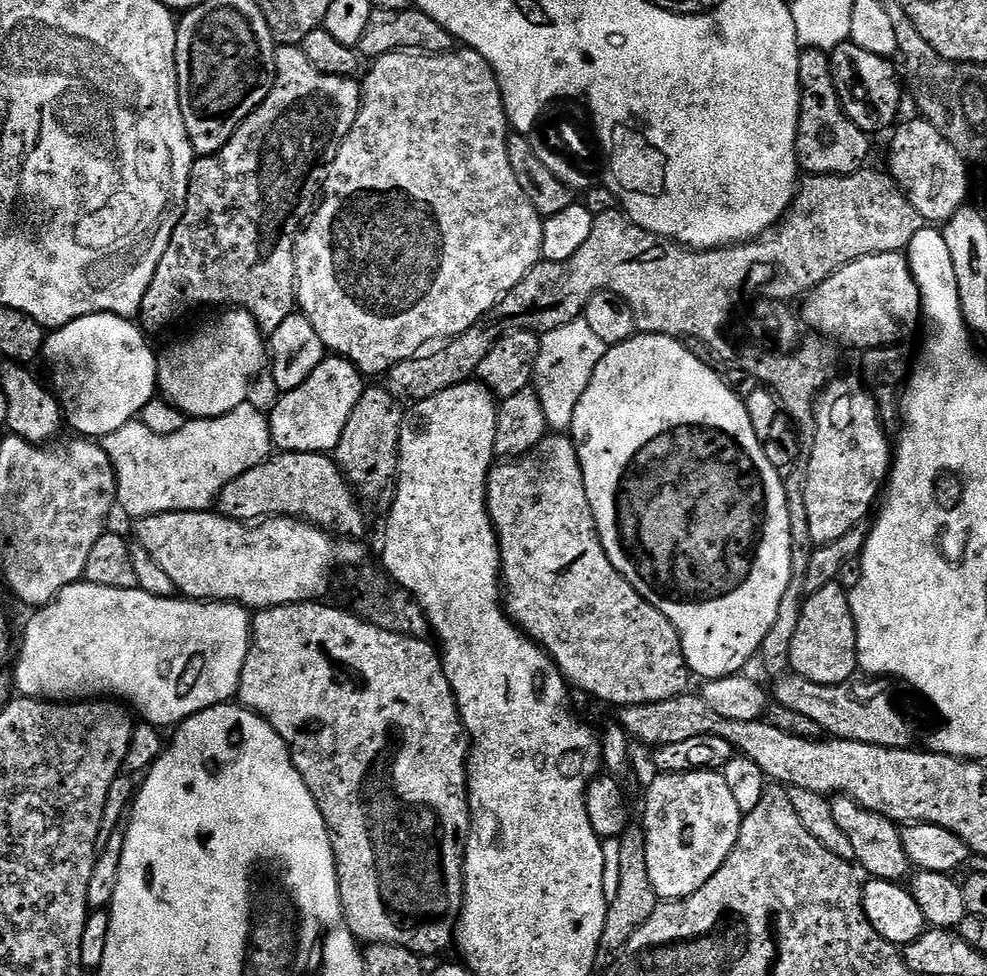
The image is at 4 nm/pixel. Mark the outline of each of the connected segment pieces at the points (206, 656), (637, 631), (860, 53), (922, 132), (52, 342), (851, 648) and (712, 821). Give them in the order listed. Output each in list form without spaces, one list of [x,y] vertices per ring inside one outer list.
[[[77,582],[66,586],[58,595],[55,596],[43,608],[33,611],[32,617],[28,620],[28,625],[24,628],[24,645],[20,648],[20,661],[16,664],[16,684],[14,680],[14,688],[17,688],[17,693],[20,696],[31,696],[34,700],[50,700],[53,702],[79,702],[82,700],[90,700],[93,698],[115,698],[117,701],[123,702],[125,705],[131,706],[137,713],[141,712],[143,719],[147,723],[157,726],[165,726],[164,724],[172,724],[171,726],[179,726],[183,720],[188,720],[194,714],[198,714],[202,710],[206,710],[215,704],[229,703],[239,693],[240,679],[242,678],[242,666],[246,666],[246,654],[252,645],[252,616],[249,609],[242,604],[234,604],[231,602],[205,602],[202,600],[193,600],[191,598],[173,598],[167,600],[166,598],[158,598],[154,594],[146,594],[141,588],[111,588],[110,586],[98,586],[97,584],[90,584],[87,582]]]
[[[549,434],[542,442],[538,442],[538,446],[534,446],[532,452],[528,452],[522,458],[508,458],[497,463],[488,474],[488,513],[492,524],[496,527],[496,536],[500,539],[502,600],[506,605],[506,611],[513,621],[518,622],[524,629],[524,633],[532,637],[552,657],[553,662],[560,667],[560,673],[564,675],[565,680],[573,689],[581,688],[582,691],[589,692],[590,695],[597,696],[598,699],[605,700],[608,704],[616,704],[617,709],[639,704],[666,702],[670,698],[685,695],[689,691],[690,673],[678,630],[670,622],[670,618],[662,614],[662,610],[650,606],[650,602],[646,602],[646,598],[642,598],[642,594],[638,594],[638,590],[634,590],[634,586],[630,586],[630,582],[626,582],[626,578],[618,574],[618,570],[614,570],[602,546],[596,529],[596,520],[592,517],[590,510],[590,498],[586,498],[586,482],[582,478],[578,450],[571,435]]]
[[[849,42],[831,49],[830,59],[838,98],[854,126],[866,133],[875,134],[883,128],[891,129],[901,119],[900,103],[906,100],[906,92],[902,87],[901,73],[897,65],[896,68],[892,65],[893,61],[889,57],[870,54],[870,50],[862,50]]]
[[[905,119],[891,133],[892,149],[888,152],[886,168],[896,185],[906,194],[914,210],[922,214],[925,222],[932,226],[943,226],[959,208],[969,203],[970,164],[958,154],[958,150],[954,150],[954,146],[950,146],[950,142],[946,142],[946,138],[942,138],[942,134],[929,120],[915,119]]]
[[[112,312],[83,316],[66,326],[49,331],[44,341],[43,359],[52,367],[52,384],[67,427],[84,438],[103,438],[135,421],[140,411],[157,395],[157,353],[148,345],[149,337],[131,319]]]
[[[833,582],[805,599],[794,642],[790,642],[791,671],[810,682],[841,684],[853,679],[858,672],[856,623],[848,601],[849,593],[840,592],[840,586]]]
[[[693,770],[691,772],[670,772],[653,775],[652,785],[644,796],[644,821],[646,834],[646,867],[650,869],[650,882],[654,885],[661,901],[684,900],[690,894],[702,890],[714,874],[726,862],[730,850],[738,842],[742,814],[738,802],[726,786],[726,778],[716,770]]]

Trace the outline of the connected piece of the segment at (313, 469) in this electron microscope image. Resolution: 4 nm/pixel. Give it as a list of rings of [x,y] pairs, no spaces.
[[[280,452],[263,464],[246,470],[218,497],[218,511],[231,520],[260,522],[274,516],[295,516],[325,530],[340,527],[344,538],[360,538],[367,530],[361,501],[331,455],[323,452]]]

